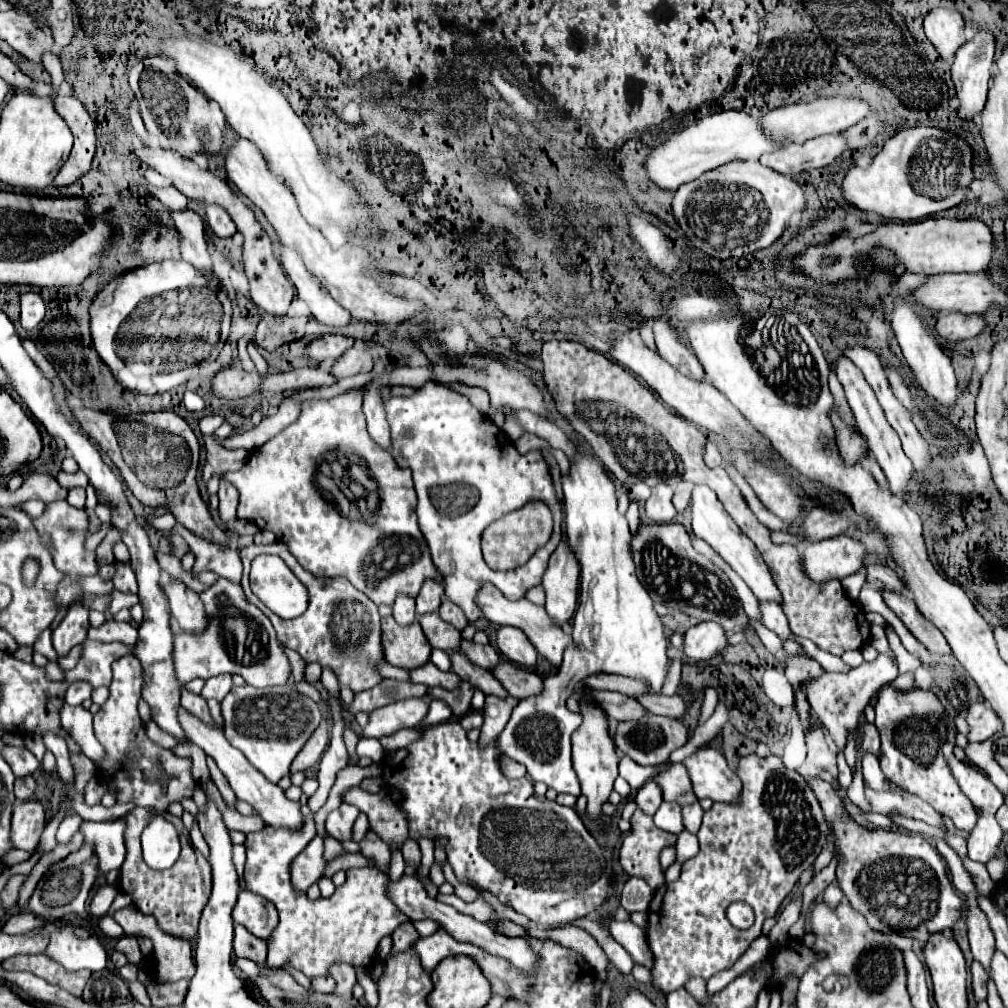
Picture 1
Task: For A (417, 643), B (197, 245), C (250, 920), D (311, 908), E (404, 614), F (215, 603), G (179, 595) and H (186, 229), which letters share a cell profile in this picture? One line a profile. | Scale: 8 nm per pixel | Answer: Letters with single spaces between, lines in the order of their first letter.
A
B H
C
D
E
F
G

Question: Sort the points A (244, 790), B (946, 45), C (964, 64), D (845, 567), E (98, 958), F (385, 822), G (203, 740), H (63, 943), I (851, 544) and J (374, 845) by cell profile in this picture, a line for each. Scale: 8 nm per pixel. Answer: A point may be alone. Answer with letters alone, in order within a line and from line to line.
A G
B
C
D I
E H
F
J

